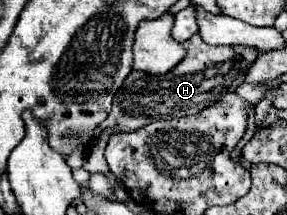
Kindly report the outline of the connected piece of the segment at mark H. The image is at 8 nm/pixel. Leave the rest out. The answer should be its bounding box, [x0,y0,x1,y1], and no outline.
[99,34,259,132]

